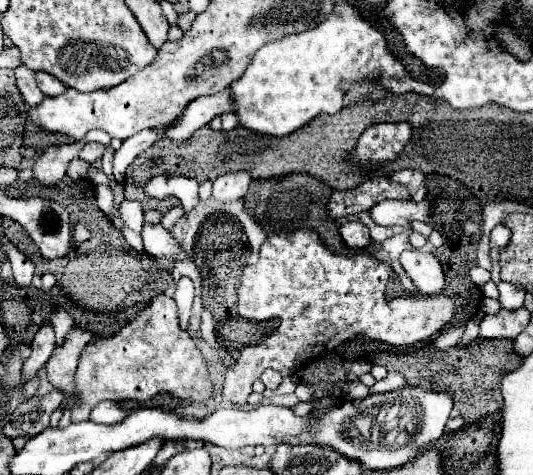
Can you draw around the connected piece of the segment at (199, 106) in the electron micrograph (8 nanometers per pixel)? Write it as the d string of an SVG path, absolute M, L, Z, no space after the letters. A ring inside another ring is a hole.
M225 88L219 94L213 96L201 96L199 100L193 100L185 110L183 116L179 118L179 122L169 128L163 136L171 138L175 142L183 142L187 140L195 130L207 126L215 116L223 116L227 112L233 112L233 104L231 104L231 90Z

